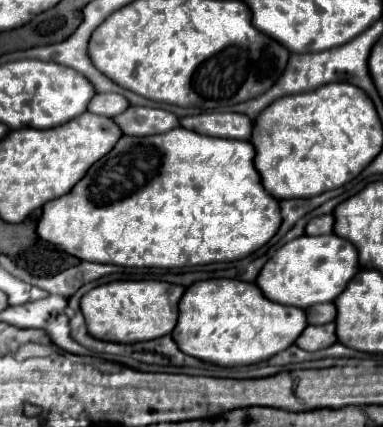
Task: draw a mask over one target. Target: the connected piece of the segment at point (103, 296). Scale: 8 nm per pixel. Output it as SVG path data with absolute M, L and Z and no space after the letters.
M113 281L99 285L85 293L81 297L81 313L87 323L87 331L91 337L101 339L101 341L111 341L111 343L141 343L141 341L151 341L159 339L163 335L169 335L173 327L177 325L177 303L179 297L183 295L181 285L173 283L163 283L163 281Z

